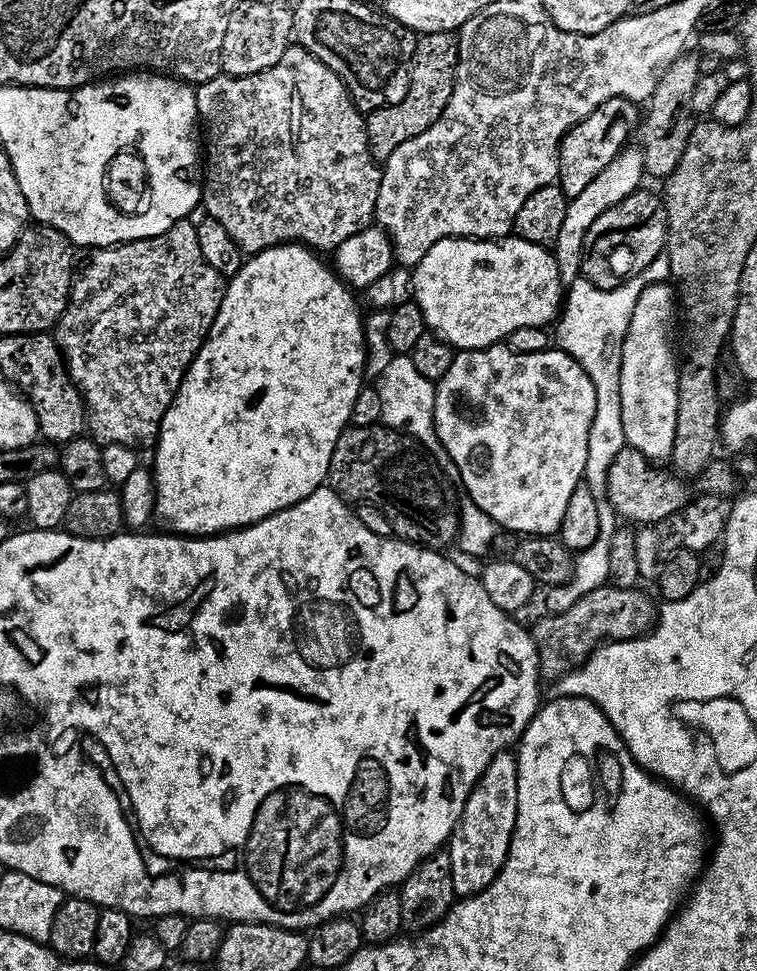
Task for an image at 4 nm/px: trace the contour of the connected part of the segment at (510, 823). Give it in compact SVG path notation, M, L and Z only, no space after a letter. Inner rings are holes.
M493 766L484 772L483 779L464 807L460 824L452 834L450 855L452 877L457 897L467 898L485 892L498 878L506 866L514 830L518 822L518 778L519 767L500 768Z

